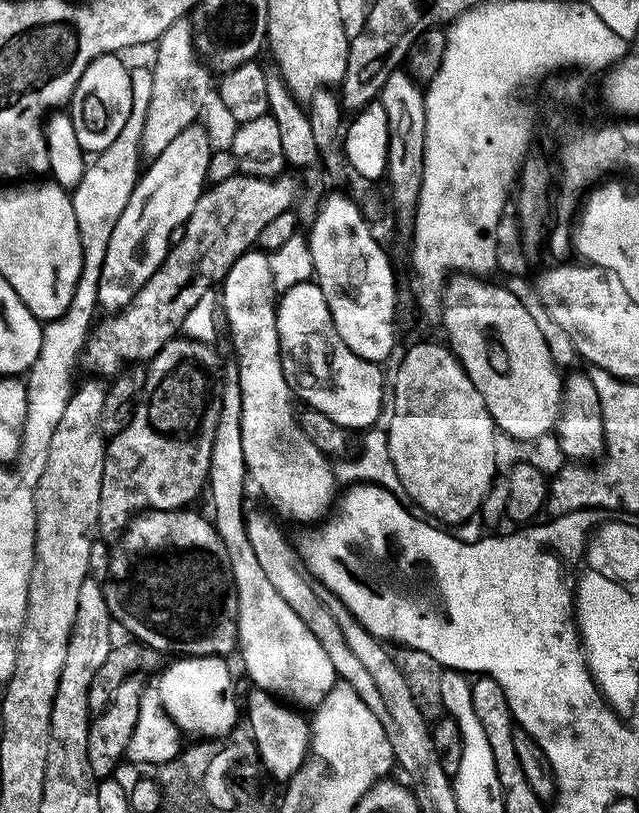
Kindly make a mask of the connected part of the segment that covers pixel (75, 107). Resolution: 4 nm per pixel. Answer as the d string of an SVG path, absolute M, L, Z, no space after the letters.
M116 54L94 58L94 62L86 66L68 103L68 115L73 122L76 138L85 153L99 154L106 150L106 146L110 146L110 142L118 138L122 126L126 126L126 118L130 118L132 73L129 65L124 65L120 59Z

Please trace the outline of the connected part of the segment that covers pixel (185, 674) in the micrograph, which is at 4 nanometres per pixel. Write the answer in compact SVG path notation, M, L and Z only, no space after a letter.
M190 656L178 658L168 669L159 673L158 691L160 701L174 722L180 727L181 733L192 735L192 738L219 738L237 727L236 720L236 688L232 685L232 672L228 669L228 660L223 656Z

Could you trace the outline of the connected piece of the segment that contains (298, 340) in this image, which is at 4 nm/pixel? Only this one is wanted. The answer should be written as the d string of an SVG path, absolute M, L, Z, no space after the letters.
M299 282L281 291L276 306L277 332L280 339L281 368L291 384L291 390L312 408L317 408L328 420L333 420L340 428L371 429L383 410L384 372L379 363L363 361L344 345L330 314L330 307L323 298L322 290L316 282Z

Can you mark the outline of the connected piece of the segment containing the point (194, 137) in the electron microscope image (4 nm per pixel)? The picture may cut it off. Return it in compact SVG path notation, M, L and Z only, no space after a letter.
M200 126L182 130L149 164L152 165L139 173L126 210L118 214L114 234L110 234L110 246L106 246L106 262L102 262L102 278L98 282L98 305L108 314L121 312L134 294L154 278L173 245L171 234L190 218L194 202L198 202L206 187L208 136Z

